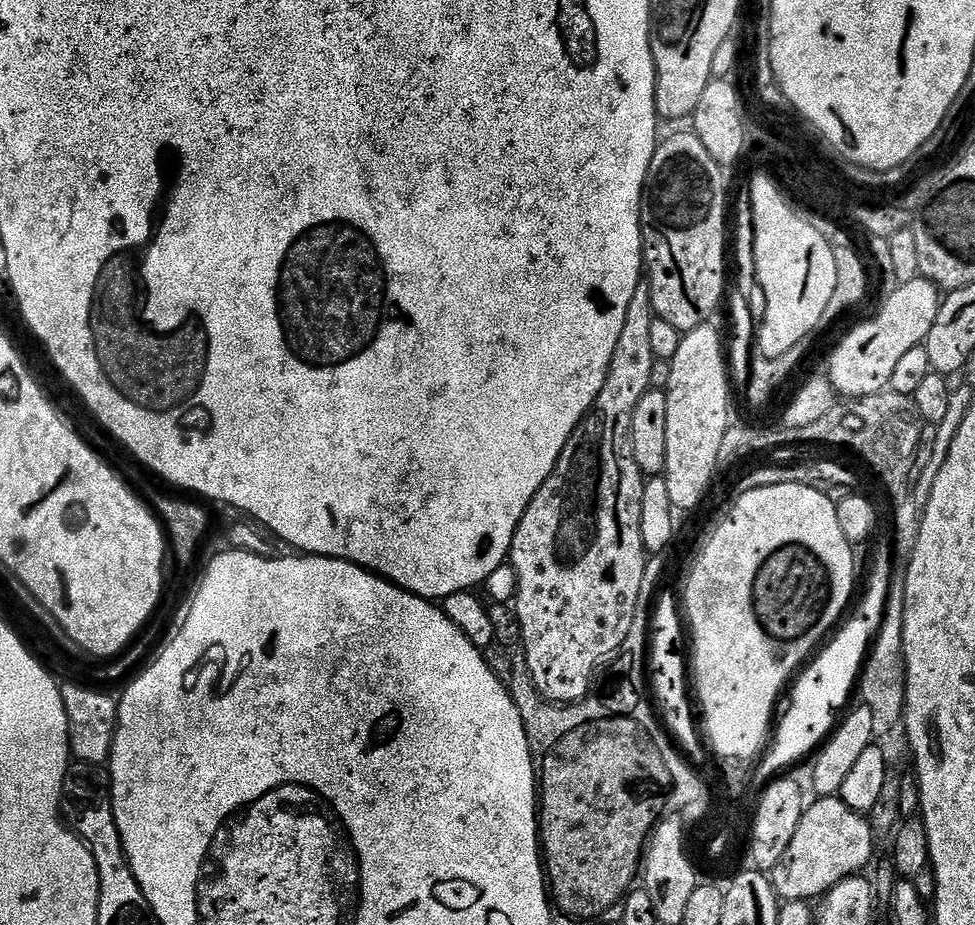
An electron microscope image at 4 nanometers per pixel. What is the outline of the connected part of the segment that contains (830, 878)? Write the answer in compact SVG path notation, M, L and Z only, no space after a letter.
M825 796L813 801L813 804L811 801L805 807L802 822L798 822L798 830L794 830L790 846L786 846L786 854L778 858L770 873L772 889L784 902L815 901L829 892L838 881L863 873L863 868L872 860L872 852L877 851L867 815L850 810L850 806L836 796Z

